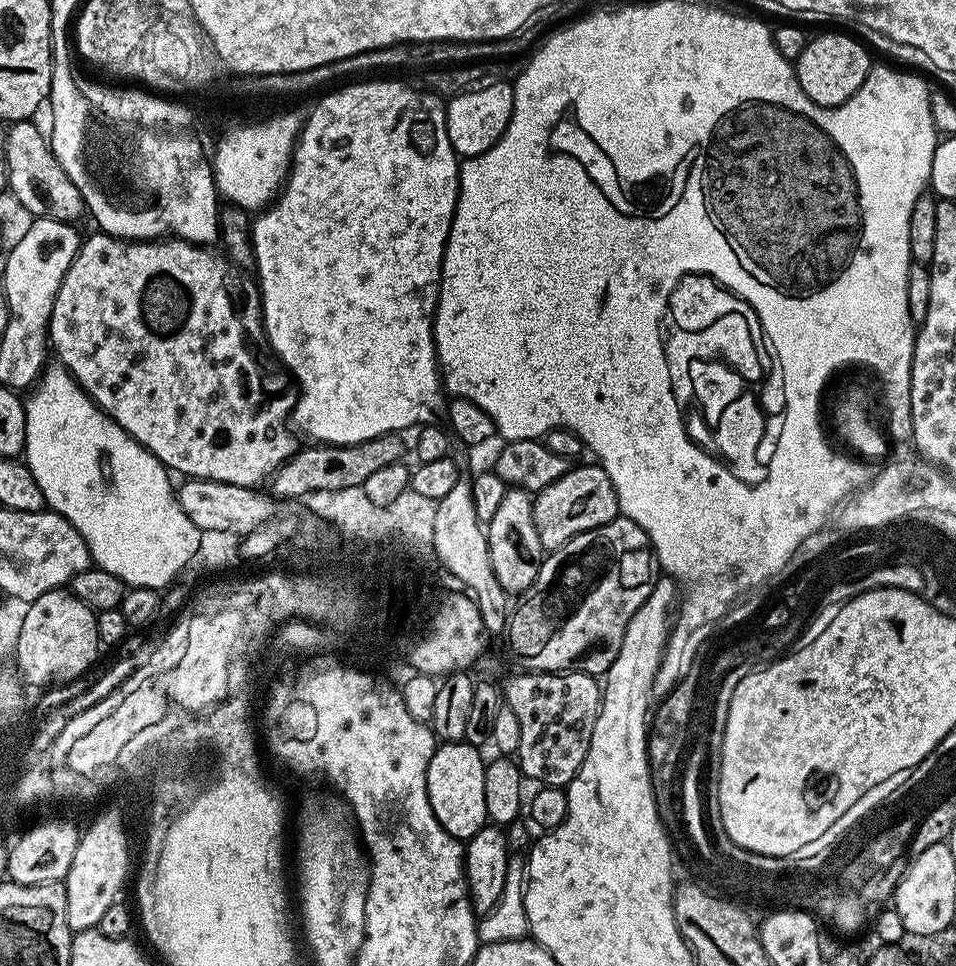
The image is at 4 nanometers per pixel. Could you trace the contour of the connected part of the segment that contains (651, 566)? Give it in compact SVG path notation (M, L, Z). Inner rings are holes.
M617 515L615 520L597 528L579 532L560 548L553 548L540 562L538 578L523 593L520 605L515 605L507 622L506 637L512 652L520 656L529 672L587 672L607 673L622 646L630 618L650 598L658 579L652 543L648 535L627 516Z

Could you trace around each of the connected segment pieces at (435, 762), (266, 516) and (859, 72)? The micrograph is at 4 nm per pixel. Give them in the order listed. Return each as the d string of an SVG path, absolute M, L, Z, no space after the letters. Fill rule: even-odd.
M444 742L436 749L436 753L430 758L428 767L428 797L430 806L434 810L434 818L450 835L461 842L471 840L478 830L486 826L488 815L486 814L486 786L484 785L485 757L480 757L481 749L477 745L467 742Z
M191 478L185 479L183 483L184 485L179 485L176 497L182 510L186 510L186 518L190 518L190 522L194 522L194 526L198 526L201 532L208 530L232 531L237 534L255 532L260 524L271 520L278 512L277 501L271 495L259 496L259 491L251 488Z
M824 32L821 36L813 35L808 41L806 50L794 61L794 71L798 86L814 102L823 108L837 108L845 104L866 82L868 71L874 67L874 60L852 36L843 36L840 32Z

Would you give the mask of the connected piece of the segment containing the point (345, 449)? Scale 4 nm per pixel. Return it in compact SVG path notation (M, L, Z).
M387 432L385 436L378 438L370 438L366 442L358 442L357 444L321 444L317 443L316 448L301 447L291 458L280 465L277 472L272 473L270 477L270 489L273 497L279 498L281 501L291 498L298 498L307 491L314 490L343 490L350 487L364 487L366 478L372 477L376 471L382 466L390 466L391 464L401 463L404 457L404 439L403 435Z

